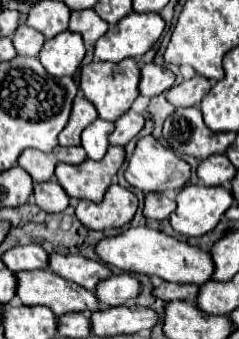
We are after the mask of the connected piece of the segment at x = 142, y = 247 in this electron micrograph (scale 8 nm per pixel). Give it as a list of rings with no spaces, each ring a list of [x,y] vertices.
[[[129,228],[117,236],[107,236],[95,246],[97,256],[111,266],[117,266],[131,274],[145,274],[145,276],[159,276],[167,282],[179,284],[205,284],[213,274],[213,262],[209,252],[189,246],[183,240],[177,240],[165,232],[153,228]]]

